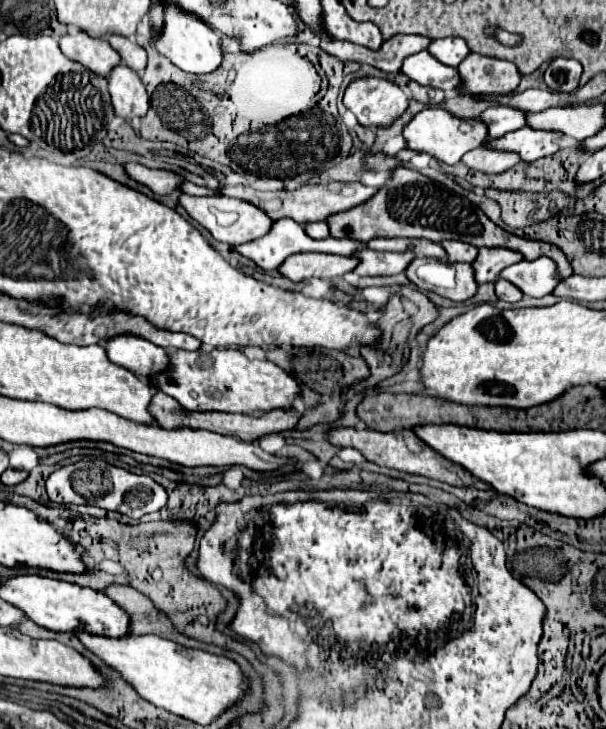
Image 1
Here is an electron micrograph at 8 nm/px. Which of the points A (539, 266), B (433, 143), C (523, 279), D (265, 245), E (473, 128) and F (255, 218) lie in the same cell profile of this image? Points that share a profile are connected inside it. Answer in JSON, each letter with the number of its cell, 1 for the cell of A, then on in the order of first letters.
{"A":1,"B":2,"C":1,"D":3,"E":2,"F":4}

